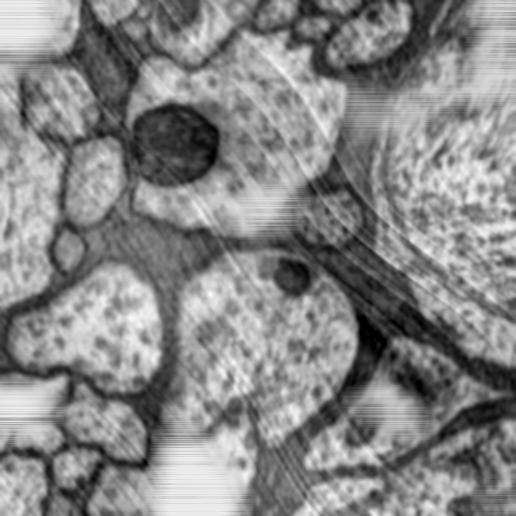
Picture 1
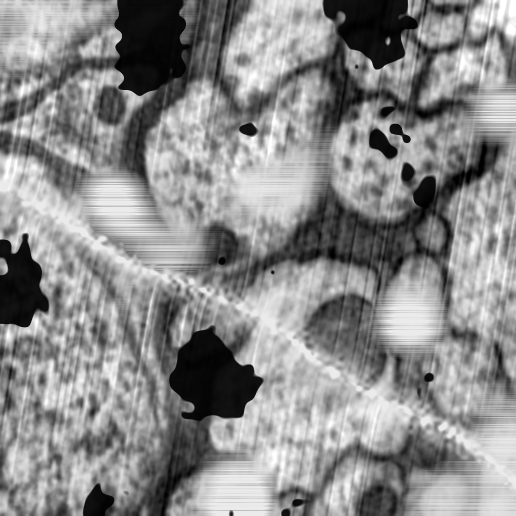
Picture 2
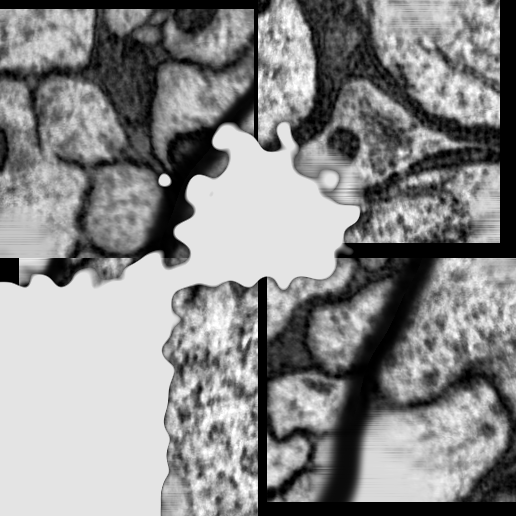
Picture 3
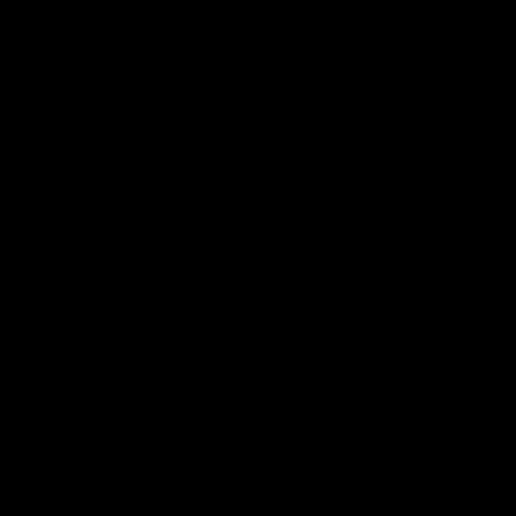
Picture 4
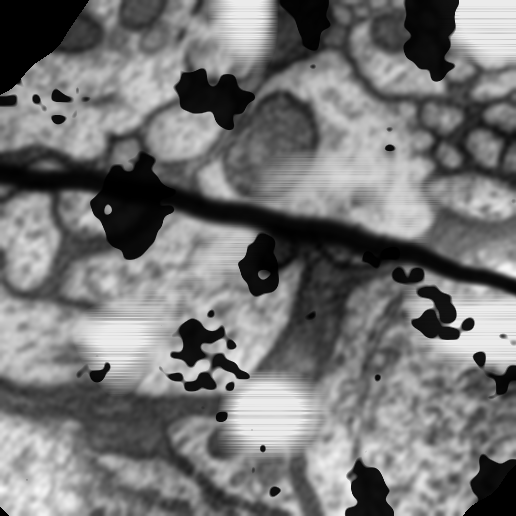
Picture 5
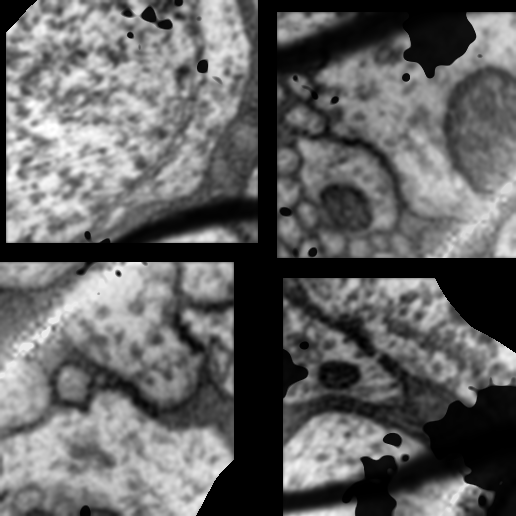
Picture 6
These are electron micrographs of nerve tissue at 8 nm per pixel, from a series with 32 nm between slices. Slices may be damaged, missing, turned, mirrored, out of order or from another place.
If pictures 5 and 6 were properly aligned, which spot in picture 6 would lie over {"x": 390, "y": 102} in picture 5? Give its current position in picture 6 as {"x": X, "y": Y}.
{"x": 357, "y": 139}

